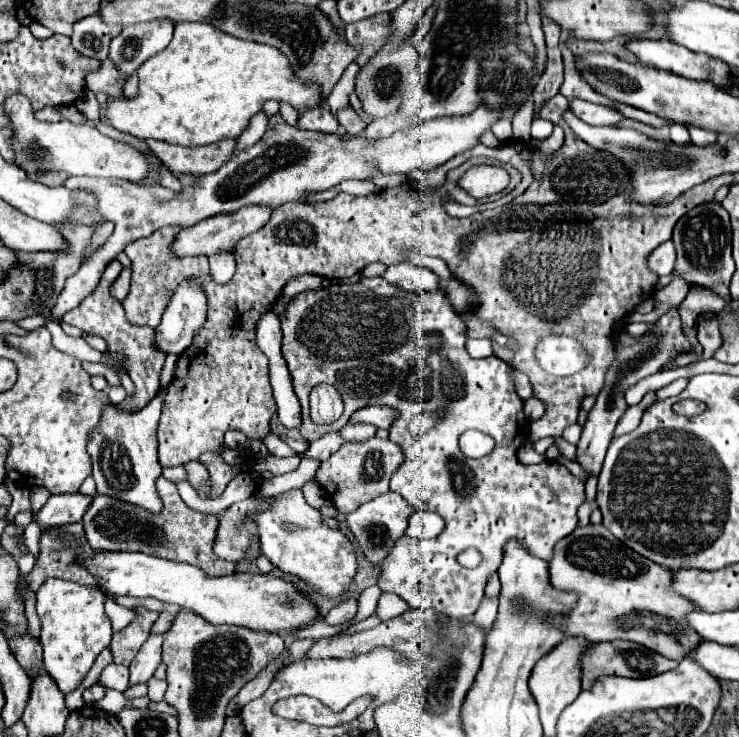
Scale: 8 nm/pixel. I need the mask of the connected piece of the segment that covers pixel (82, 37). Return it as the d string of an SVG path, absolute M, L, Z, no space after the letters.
M99 14L87 16L73 26L73 36L71 36L73 48L83 56L89 56L95 60L105 60L107 52L109 52L109 42L119 32L121 32L119 24L115 24L115 26L105 24L105 22L101 22Z

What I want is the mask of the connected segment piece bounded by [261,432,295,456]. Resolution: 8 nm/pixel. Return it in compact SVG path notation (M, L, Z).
M269 432L265 438L261 438L263 444L269 448L269 454L275 454L275 456L293 456L295 452L281 440L277 438L273 432Z

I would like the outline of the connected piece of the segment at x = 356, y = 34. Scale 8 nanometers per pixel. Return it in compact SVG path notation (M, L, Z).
M384 12L381 15L365 18L357 24L345 26L345 40L359 50L357 64L365 66L389 40L391 34L391 14Z

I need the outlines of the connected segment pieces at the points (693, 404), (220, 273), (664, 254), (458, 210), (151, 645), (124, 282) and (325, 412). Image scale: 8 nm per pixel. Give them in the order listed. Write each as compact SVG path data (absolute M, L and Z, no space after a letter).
M681 400L675 404L675 414L685 414L685 416L695 416L705 410L705 404L699 400Z
M219 252L219 254L215 254L215 256L209 256L209 266L211 266L211 276L217 280L217 282L221 282L221 284L225 284L225 282L229 282L231 278L233 278L233 274L235 274L235 258L233 258L233 252Z
M673 242L661 244L649 256L649 266L659 276L671 274L673 272L673 264L675 264L675 248L673 248Z
M445 202L445 208L451 216L457 216L457 218L463 218L463 216L471 216L475 212L481 210L481 206L463 206L463 204L457 204L457 202Z
M151 634L147 638L147 642L141 646L139 654L133 658L133 664L129 666L129 670L131 670L131 678L129 678L131 686L139 684L139 682L147 682L153 676L153 672L161 664L163 638L165 638L165 634Z
M123 268L123 272L119 274L119 278L115 280L115 284L111 286L111 294L121 302L127 292L129 292L129 280L131 280L131 270L129 268Z
M317 384L309 396L311 420L315 424L331 424L343 414L341 394L331 384Z

